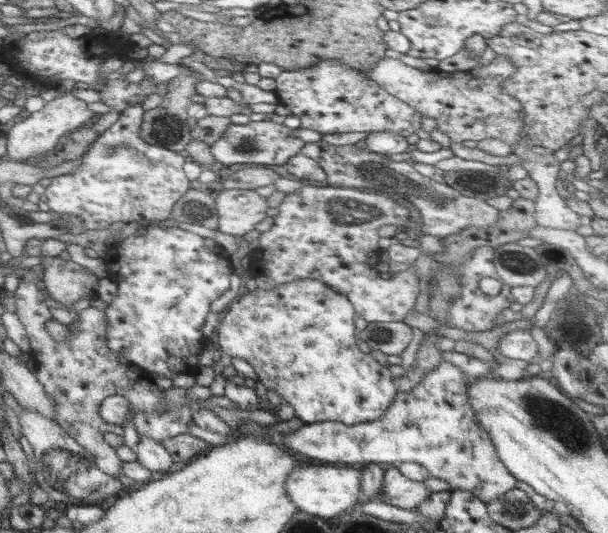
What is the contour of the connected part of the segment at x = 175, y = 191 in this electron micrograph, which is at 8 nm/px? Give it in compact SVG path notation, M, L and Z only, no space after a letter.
M136 104L119 113L119 119L109 129L105 129L100 137L83 153L77 169L50 179L49 185L42 194L47 199L46 204L49 211L80 217L85 230L105 229L108 224L117 221L124 223L140 219L157 221L169 217L173 205L193 184L187 180L183 170L181 170L181 165L184 162L181 155L175 151L163 149L163 147L146 145L139 138L139 127L144 115L140 106L141 104Z

